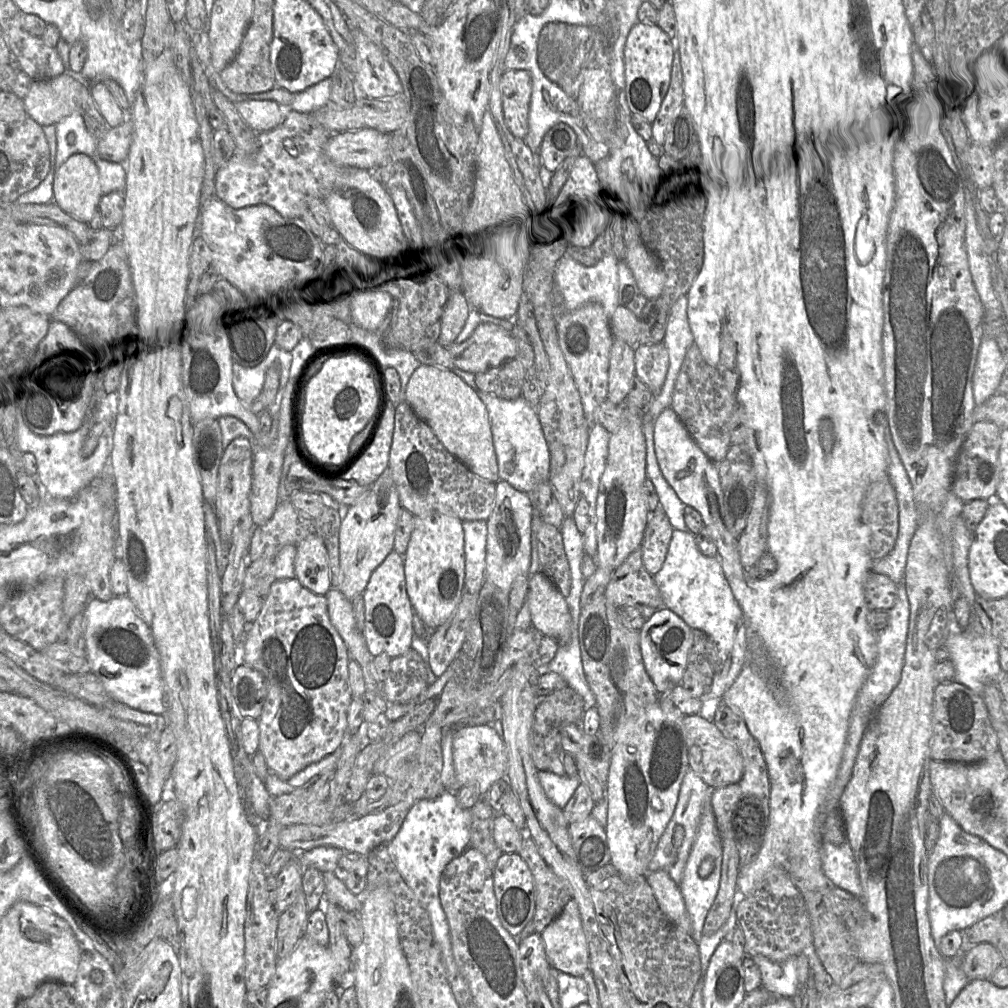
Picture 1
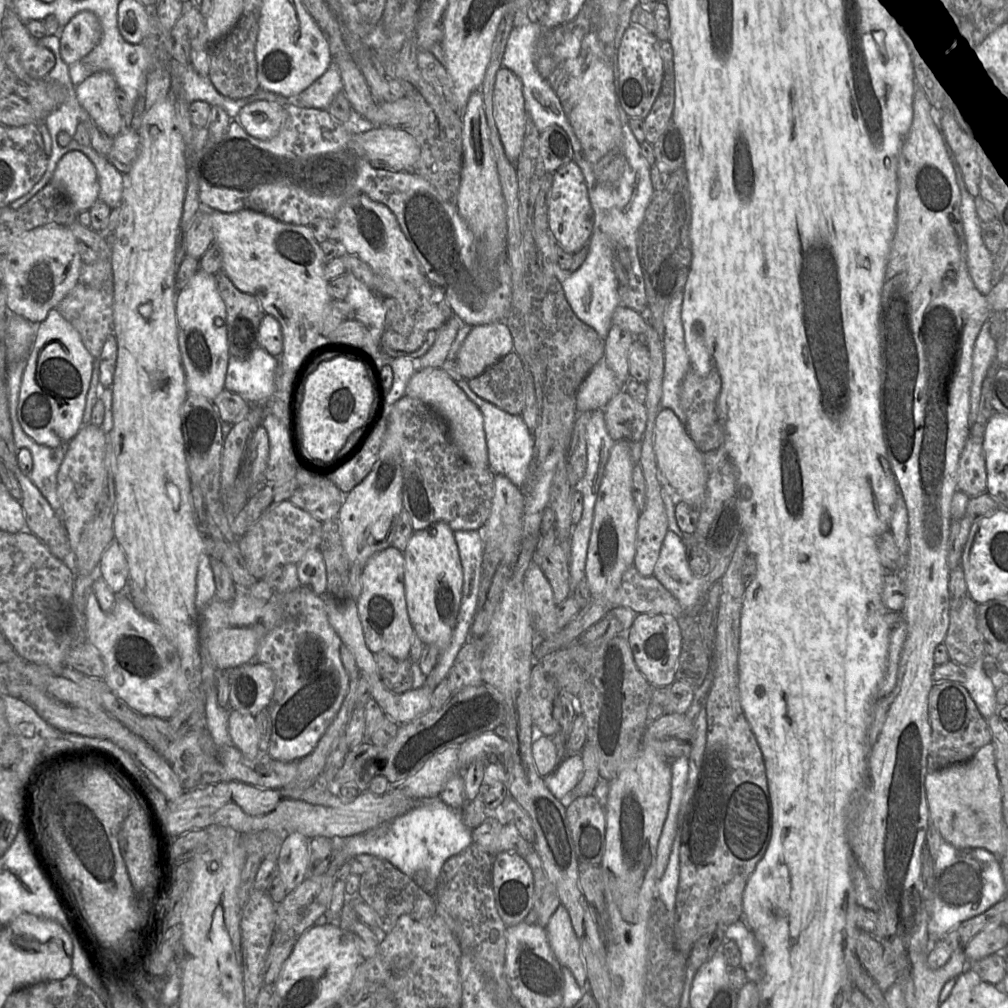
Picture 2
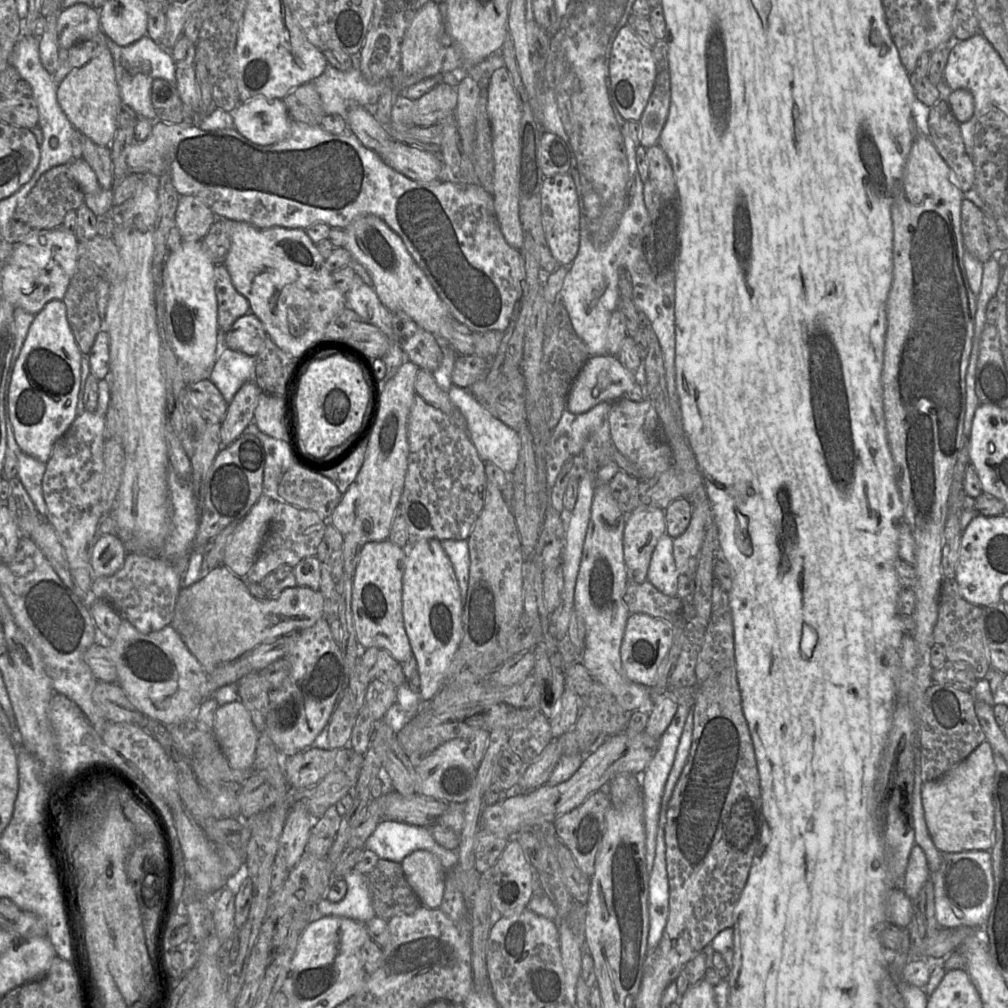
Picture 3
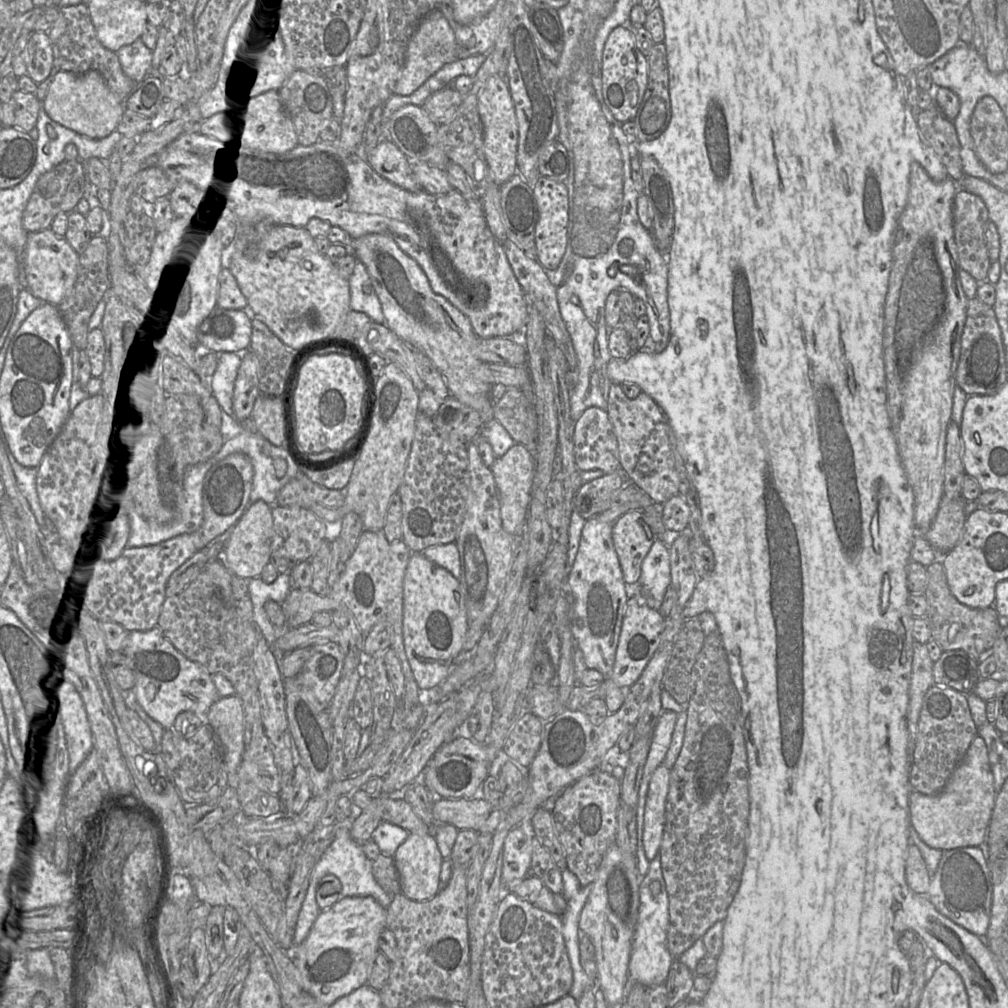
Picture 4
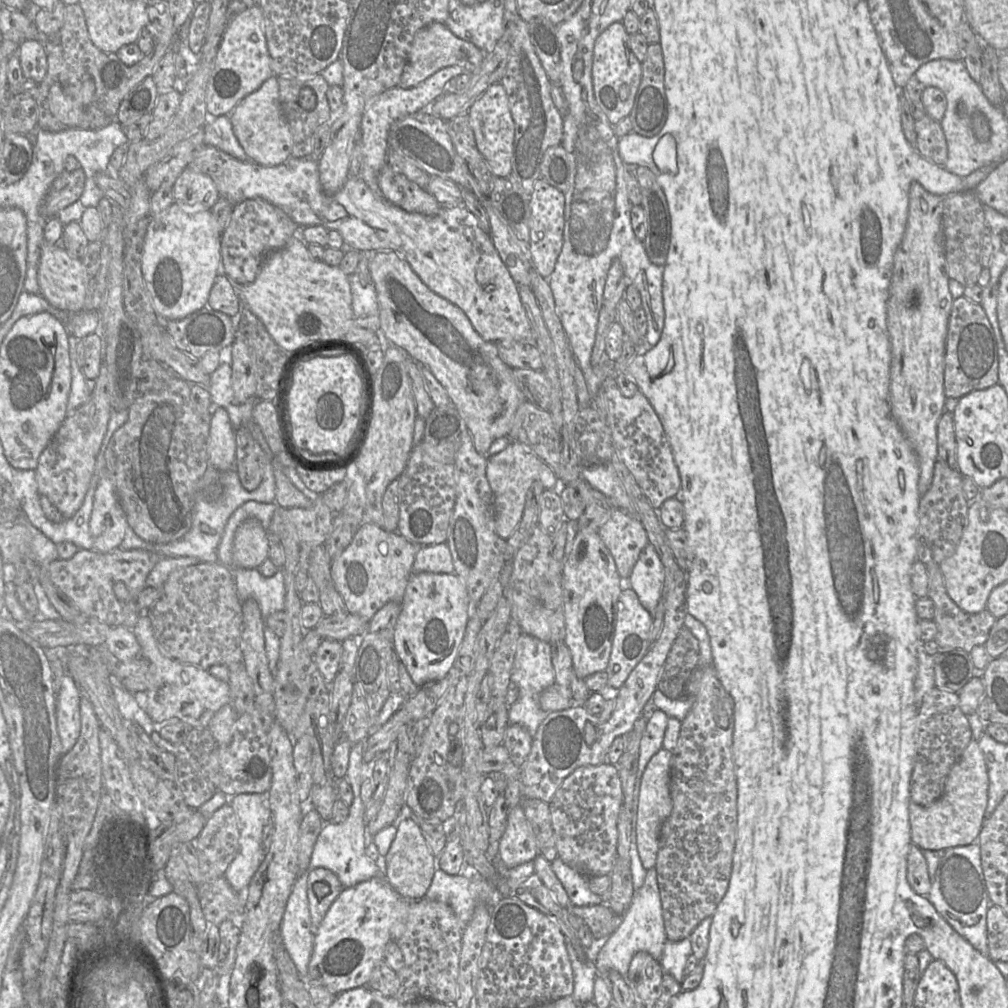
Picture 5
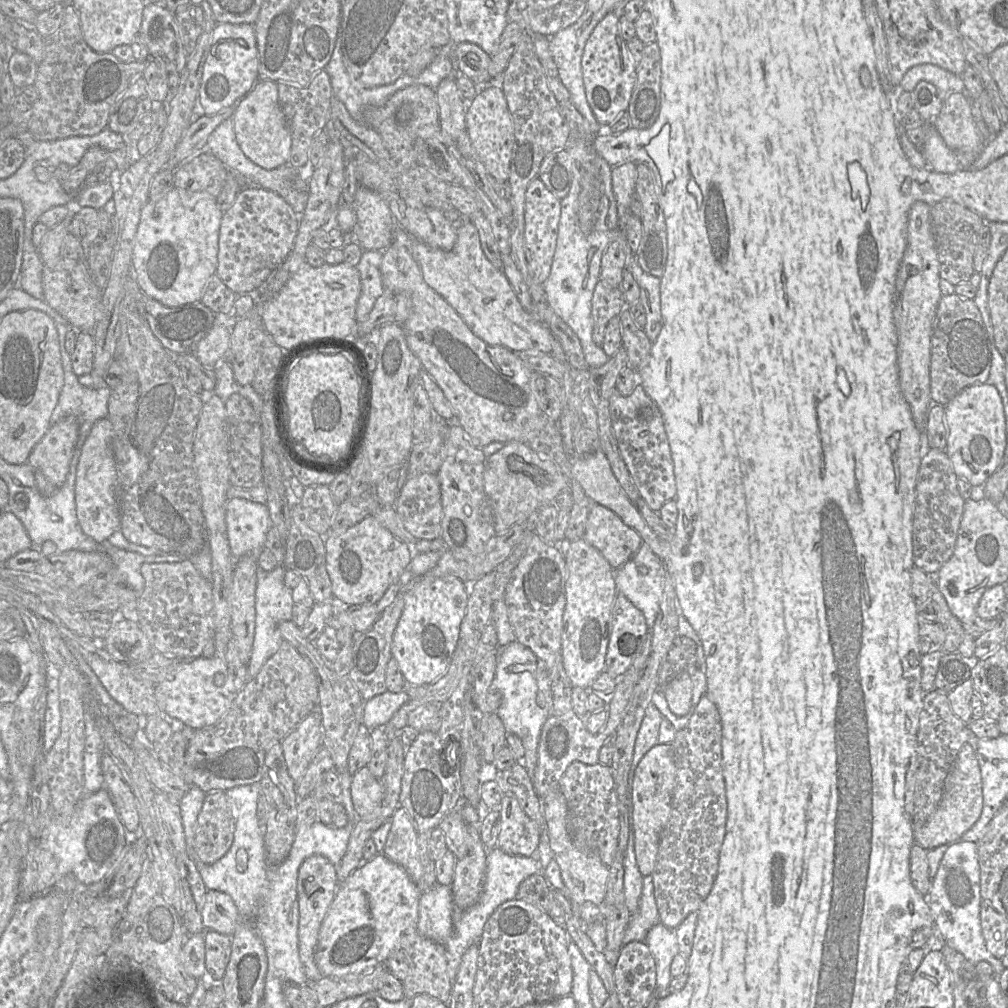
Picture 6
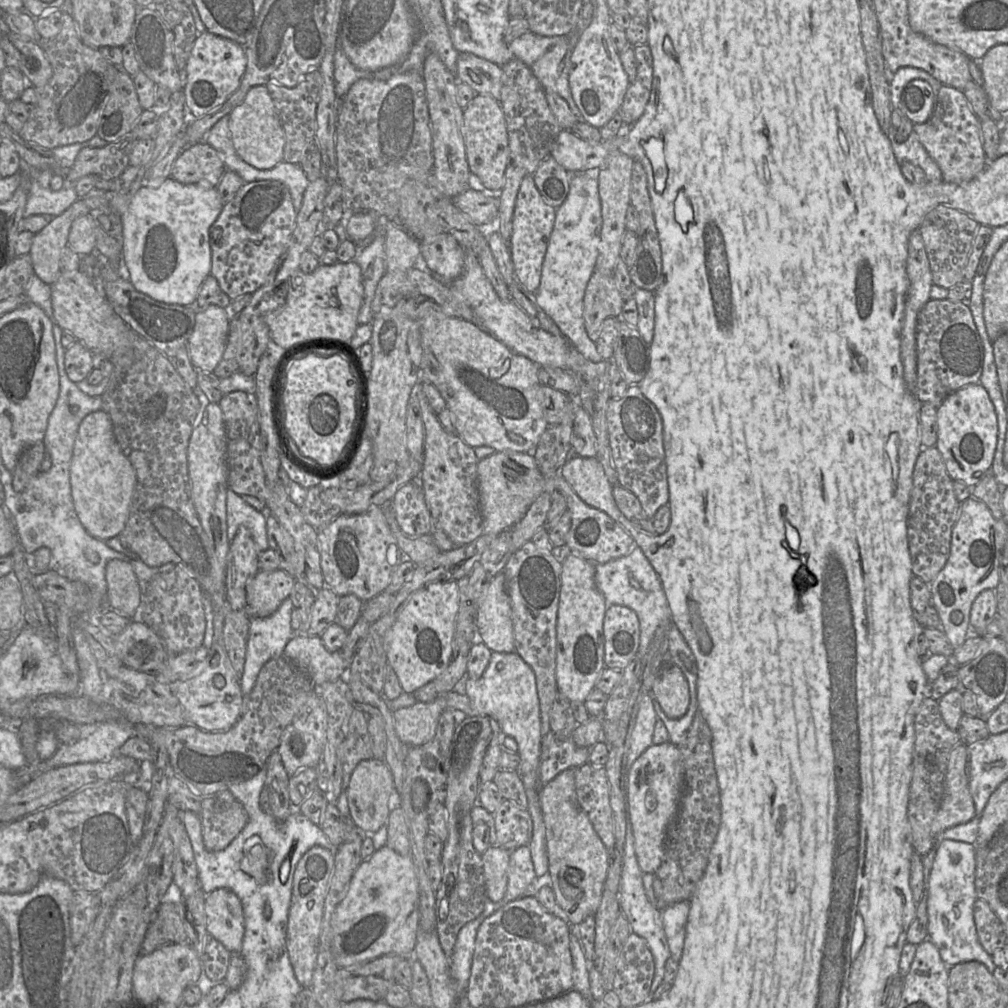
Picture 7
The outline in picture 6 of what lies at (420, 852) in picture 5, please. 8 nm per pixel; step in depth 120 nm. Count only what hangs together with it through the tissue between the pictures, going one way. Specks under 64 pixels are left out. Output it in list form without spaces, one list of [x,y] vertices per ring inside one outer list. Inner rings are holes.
[[[399,806],[388,821],[391,821],[392,824],[382,853],[401,866],[410,878],[417,883],[423,875],[423,867],[419,860],[417,833],[409,814],[405,808]]]

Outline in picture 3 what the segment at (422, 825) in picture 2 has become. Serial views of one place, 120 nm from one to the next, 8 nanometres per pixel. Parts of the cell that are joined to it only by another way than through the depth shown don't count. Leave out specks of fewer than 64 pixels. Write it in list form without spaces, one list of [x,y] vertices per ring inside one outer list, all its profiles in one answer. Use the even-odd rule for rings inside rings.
[[[380,820],[364,844],[379,859],[401,863],[415,850],[426,850],[434,854],[443,868],[450,870],[457,865],[456,849],[447,849],[433,838],[429,826],[416,826],[397,820]]]

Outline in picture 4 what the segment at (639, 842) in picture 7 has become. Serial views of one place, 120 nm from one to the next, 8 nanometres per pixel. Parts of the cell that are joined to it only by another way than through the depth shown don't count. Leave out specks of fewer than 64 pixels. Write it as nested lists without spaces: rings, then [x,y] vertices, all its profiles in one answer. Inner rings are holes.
[[[663,763],[650,779],[644,811],[643,846],[647,859],[652,861],[660,850],[665,826],[666,800],[669,791],[671,769]]]

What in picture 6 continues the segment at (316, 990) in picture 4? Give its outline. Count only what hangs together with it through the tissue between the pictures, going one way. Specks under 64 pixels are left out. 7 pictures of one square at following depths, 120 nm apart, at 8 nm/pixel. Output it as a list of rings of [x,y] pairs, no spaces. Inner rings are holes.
[[[382,852],[363,862],[339,885],[323,920],[315,951],[315,963],[320,974],[322,976],[359,974],[384,963],[394,951],[401,949],[400,940],[404,935],[414,935],[417,932],[420,895],[418,883]]]

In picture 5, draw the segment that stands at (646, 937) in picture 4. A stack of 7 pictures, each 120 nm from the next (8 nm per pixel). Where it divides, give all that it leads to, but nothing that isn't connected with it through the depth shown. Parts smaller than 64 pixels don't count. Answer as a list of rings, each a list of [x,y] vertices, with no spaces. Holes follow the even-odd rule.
[[[653,867],[647,870],[644,884],[634,892],[629,907],[621,917],[621,923],[601,946],[595,961],[597,972],[600,975],[607,975],[609,970],[615,970],[625,977],[633,956],[640,951],[650,954],[659,962],[666,941],[668,939],[664,926],[657,872]]]

